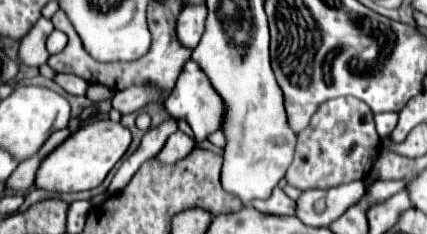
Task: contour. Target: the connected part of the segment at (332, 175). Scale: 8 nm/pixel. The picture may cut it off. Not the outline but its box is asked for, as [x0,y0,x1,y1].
[286,97,380,191]

